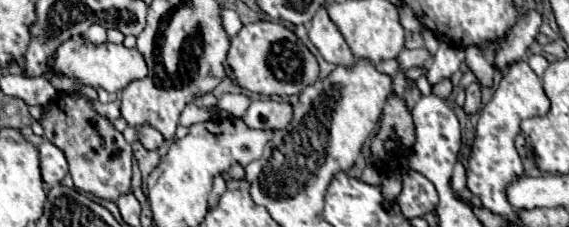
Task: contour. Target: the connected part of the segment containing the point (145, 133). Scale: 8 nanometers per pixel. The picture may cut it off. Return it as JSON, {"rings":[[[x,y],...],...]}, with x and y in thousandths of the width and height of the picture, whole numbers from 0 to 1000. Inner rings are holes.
{"rings":[[[246,559],[243,568],[243,612],[260,665],[274,665],[274,656],[281,656],[288,639],[288,604],[267,559]]]}

